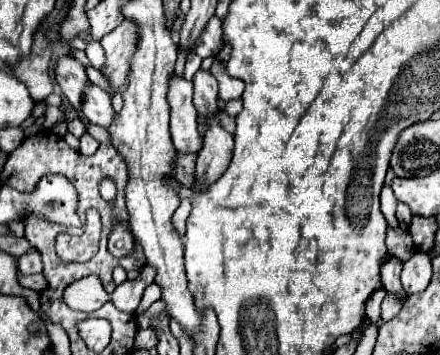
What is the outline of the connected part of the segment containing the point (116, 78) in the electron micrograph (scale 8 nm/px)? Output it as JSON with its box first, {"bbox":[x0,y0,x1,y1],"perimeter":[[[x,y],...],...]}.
{"bbox":[101,21,137,93],"perimeter":[[[123,21],[113,33],[101,39],[105,49],[105,63],[101,73],[111,83],[111,91],[117,93],[125,83],[125,73],[129,73],[129,53],[133,53],[133,45],[137,45],[137,29],[133,29],[131,21]]]}

